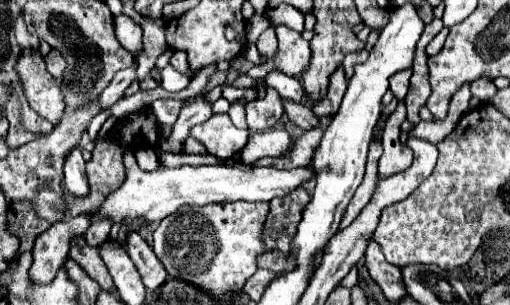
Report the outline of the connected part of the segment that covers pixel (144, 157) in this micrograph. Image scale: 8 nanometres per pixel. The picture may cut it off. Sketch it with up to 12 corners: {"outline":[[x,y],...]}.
{"outline":[[140,146],[134,156],[140,169],[151,172],[160,167],[152,147]]}

